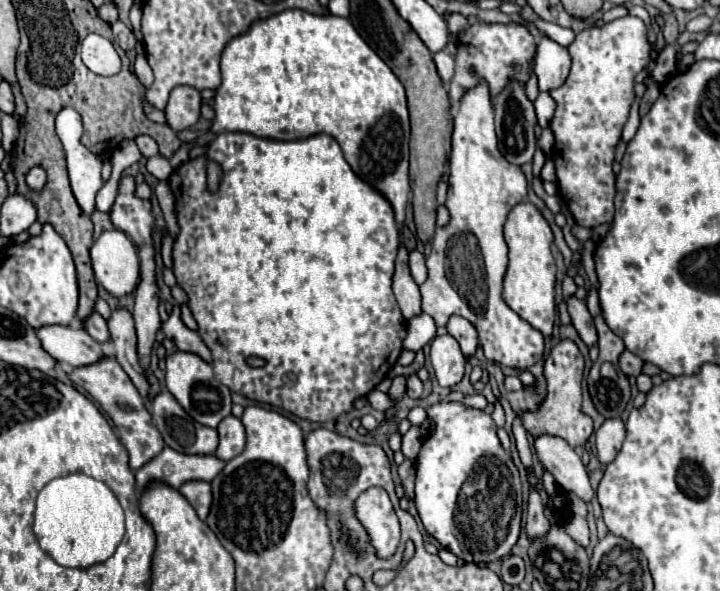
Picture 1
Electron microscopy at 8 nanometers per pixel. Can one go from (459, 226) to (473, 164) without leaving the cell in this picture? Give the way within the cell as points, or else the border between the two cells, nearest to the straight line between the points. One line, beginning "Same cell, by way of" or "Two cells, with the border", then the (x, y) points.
Same cell, by way of (458, 221)

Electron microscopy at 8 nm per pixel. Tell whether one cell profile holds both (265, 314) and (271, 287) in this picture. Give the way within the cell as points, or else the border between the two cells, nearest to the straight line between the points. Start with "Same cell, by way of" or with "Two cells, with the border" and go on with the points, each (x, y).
Same cell, by way of (268, 301)

